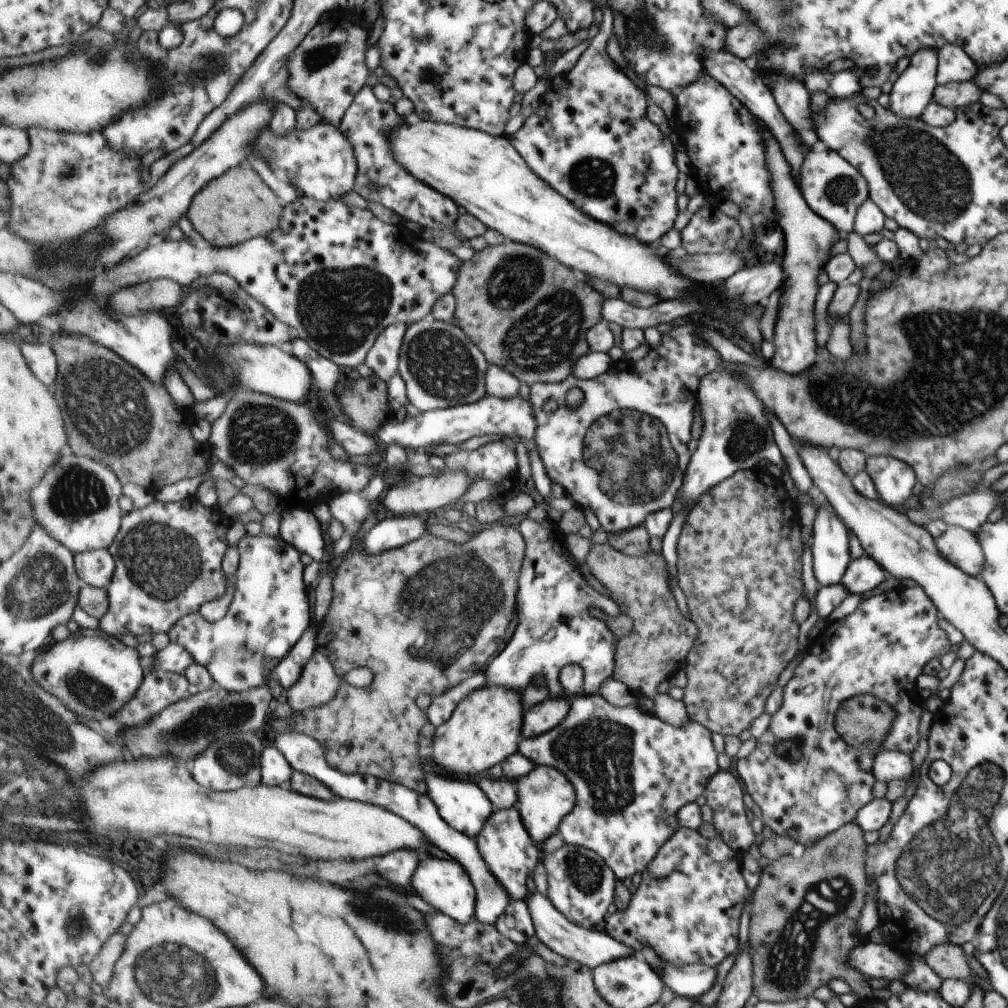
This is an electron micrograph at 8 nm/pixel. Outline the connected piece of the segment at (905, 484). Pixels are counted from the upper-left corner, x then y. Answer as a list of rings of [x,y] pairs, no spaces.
[[[890,456],[866,457],[864,471],[875,484],[878,500],[889,506],[900,508],[915,486],[916,476],[913,476],[913,468],[905,464],[905,461]]]

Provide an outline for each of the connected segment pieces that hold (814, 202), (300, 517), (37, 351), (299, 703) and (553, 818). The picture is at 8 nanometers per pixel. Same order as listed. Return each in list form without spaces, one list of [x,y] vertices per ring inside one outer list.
[[[807,150],[798,170],[798,187],[807,206],[817,216],[829,221],[839,232],[848,233],[854,228],[857,207],[867,198],[860,171],[850,165],[838,152],[832,150]]]
[[[285,509],[281,513],[279,534],[299,552],[311,555],[315,561],[325,558],[325,534],[320,520],[307,509]]]
[[[29,336],[25,337],[24,342],[18,342],[22,348],[25,358],[28,360],[32,371],[46,384],[50,389],[57,384],[59,376],[59,361],[54,348],[49,344],[33,344]]]
[[[317,649],[305,665],[301,678],[284,693],[292,709],[303,712],[331,702],[341,681],[329,657]]]
[[[538,765],[529,774],[517,780],[519,804],[523,822],[531,835],[531,838],[540,847],[543,847],[553,835],[560,830],[560,824],[568,814],[576,807],[578,798],[576,788],[558,768]]]

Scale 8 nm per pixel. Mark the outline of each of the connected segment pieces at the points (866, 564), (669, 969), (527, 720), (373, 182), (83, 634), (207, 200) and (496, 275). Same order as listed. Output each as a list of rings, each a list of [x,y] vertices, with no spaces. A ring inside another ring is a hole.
[[[863,554],[848,563],[840,583],[848,590],[848,594],[861,594],[873,590],[877,584],[883,582],[883,578],[885,578],[883,570]]]
[[[663,963],[661,976],[665,986],[678,997],[696,1000],[714,984],[715,968],[703,963],[687,964],[683,967]]]
[[[547,698],[527,710],[524,716],[523,737],[533,738],[563,723],[572,711],[572,703],[569,698]]]
[[[365,86],[359,92],[341,123],[340,130],[352,142],[358,160],[355,192],[367,201],[379,202],[401,216],[403,222],[416,222],[427,231],[454,230],[460,217],[459,205],[448,196],[417,180],[396,160],[388,136],[407,118],[397,115],[395,105],[379,100],[374,87]]]
[[[80,628],[78,633],[49,645],[33,660],[35,680],[60,698],[77,715],[101,720],[115,716],[144,682],[145,672],[139,652],[99,628]]]
[[[237,166],[213,179],[196,194],[187,218],[207,242],[217,248],[232,247],[255,237],[268,235],[280,225],[284,211],[275,190],[253,168]]]
[[[506,240],[502,245],[487,245],[482,251],[464,262],[458,283],[452,292],[456,296],[455,323],[459,325],[489,356],[491,364],[505,366],[530,387],[538,382],[560,383],[569,378],[574,364],[592,351],[588,343],[588,332],[604,320],[602,308],[605,297],[597,296],[587,284],[583,272],[571,270],[541,252],[533,245]]]

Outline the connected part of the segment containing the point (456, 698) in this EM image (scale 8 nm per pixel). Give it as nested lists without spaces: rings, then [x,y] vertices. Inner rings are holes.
[[[486,671],[477,672],[476,675],[464,680],[461,684],[458,684],[441,696],[428,700],[426,704],[430,722],[435,727],[445,724],[456,711],[457,705],[474,690],[484,687],[487,682]]]

